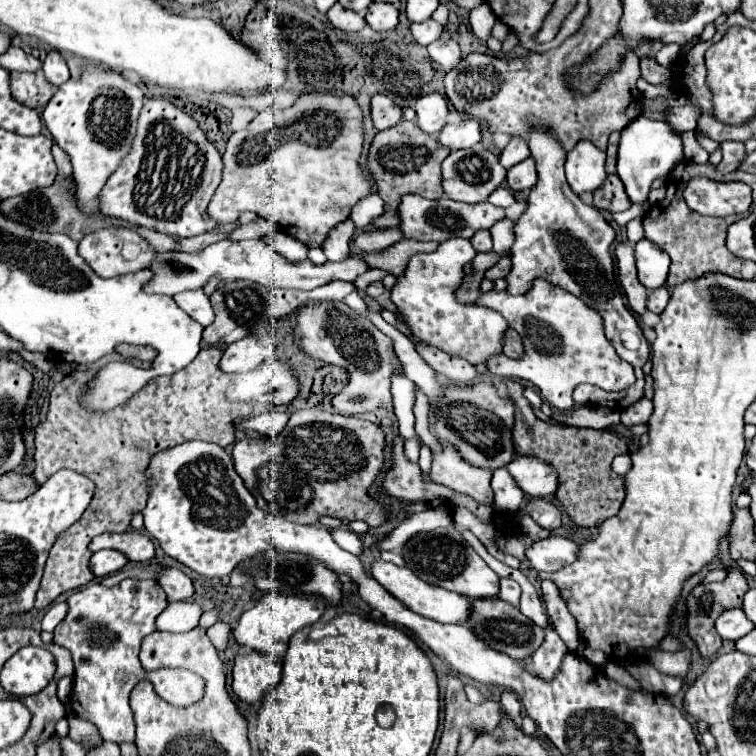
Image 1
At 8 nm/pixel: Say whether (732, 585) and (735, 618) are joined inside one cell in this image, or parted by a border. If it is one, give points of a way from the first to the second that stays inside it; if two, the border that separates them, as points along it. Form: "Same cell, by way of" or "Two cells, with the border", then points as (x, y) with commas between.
Two cells, with the border (724, 640), (721, 638), (721, 636), (719, 636), (719, 633), (715, 628), (717, 618), (719, 618), (719, 616), (728, 609), (742, 607)

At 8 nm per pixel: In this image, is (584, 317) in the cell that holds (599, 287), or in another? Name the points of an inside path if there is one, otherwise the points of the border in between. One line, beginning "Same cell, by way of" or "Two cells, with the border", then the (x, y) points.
Two cells, with the border (556, 286), (570, 292), (584, 302), (589, 302), (590, 307), (593, 307), (601, 315), (607, 340), (613, 345)

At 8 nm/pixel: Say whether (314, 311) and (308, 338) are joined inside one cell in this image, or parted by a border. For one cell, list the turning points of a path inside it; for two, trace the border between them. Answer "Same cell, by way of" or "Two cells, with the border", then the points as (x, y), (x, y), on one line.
Same cell, by way of (313, 325)

